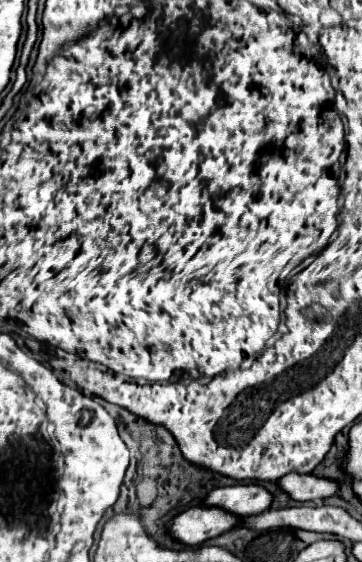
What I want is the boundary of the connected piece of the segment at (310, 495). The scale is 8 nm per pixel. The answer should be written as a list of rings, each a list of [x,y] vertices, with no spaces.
[[[292,472],[278,480],[278,488],[298,502],[322,500],[338,492],[338,484],[334,480],[316,478],[314,474],[292,474]]]

